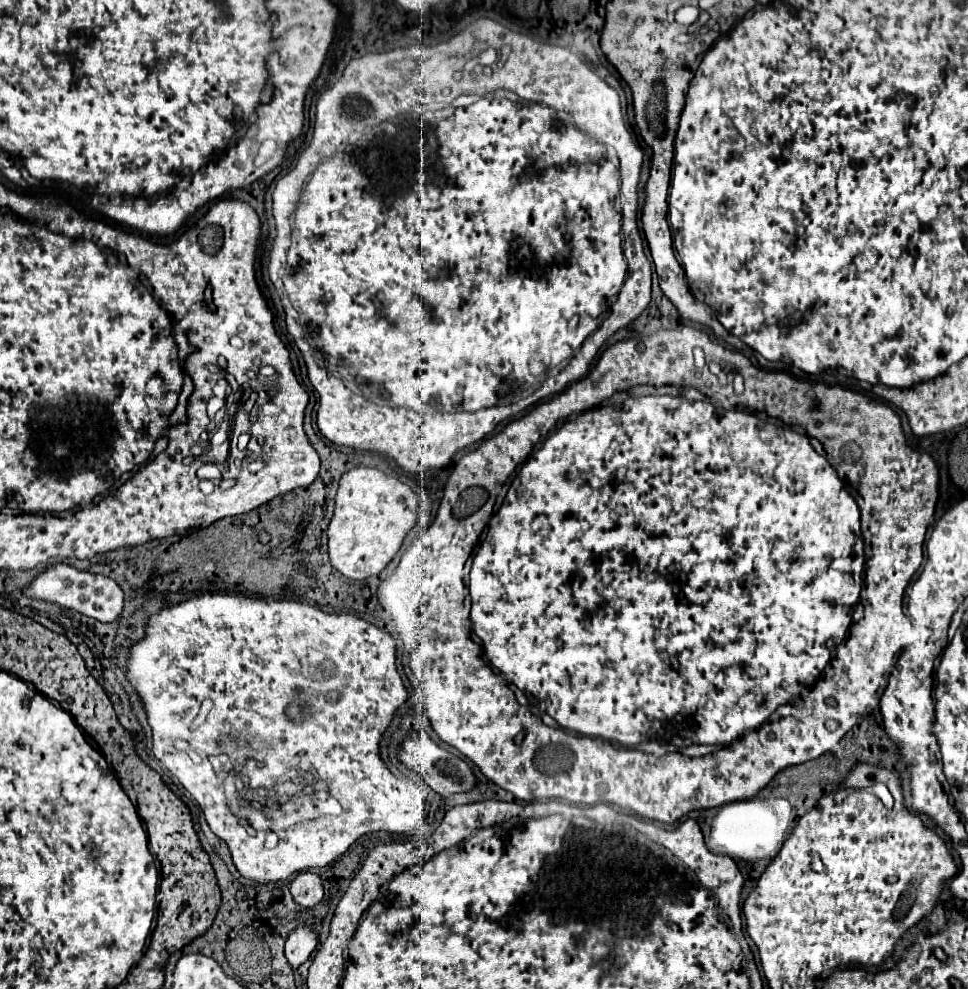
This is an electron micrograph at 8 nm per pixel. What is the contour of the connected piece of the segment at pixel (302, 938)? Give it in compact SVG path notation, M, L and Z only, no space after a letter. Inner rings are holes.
M311 925L295 929L285 943L285 957L291 969L295 971L299 965L303 965L315 947L317 947L317 931Z

